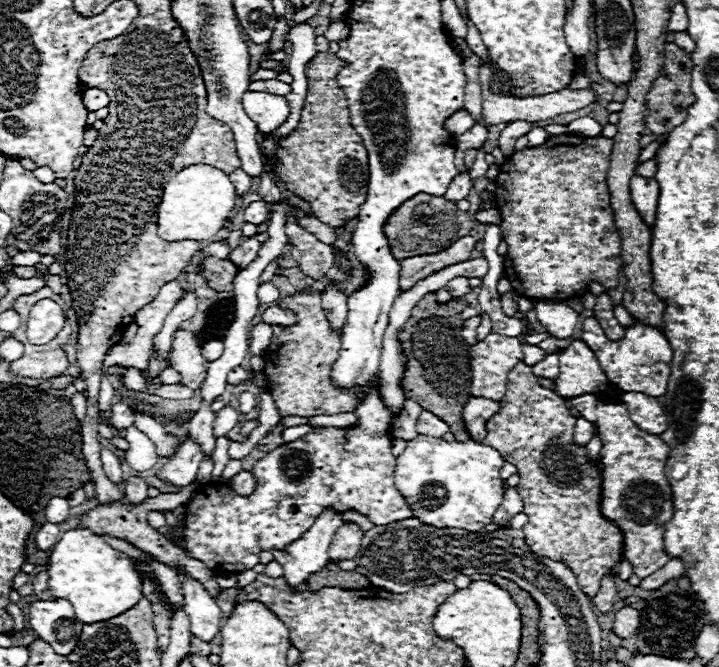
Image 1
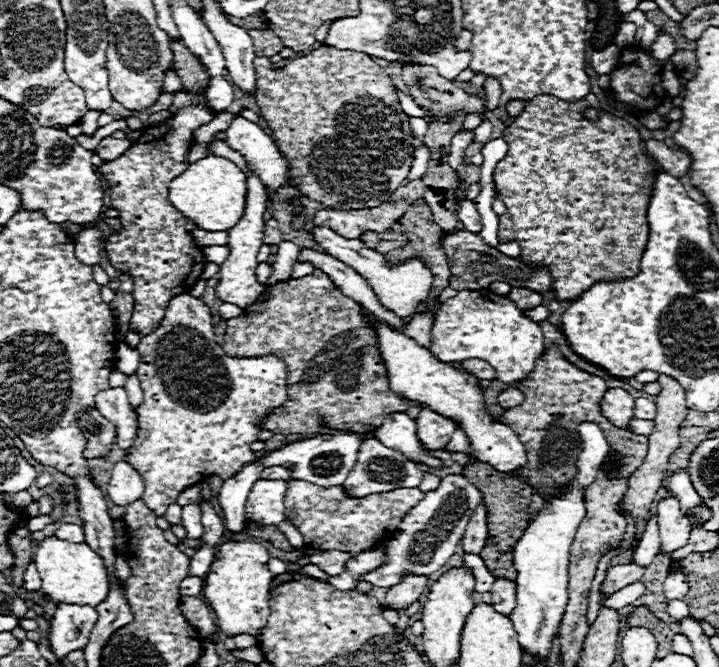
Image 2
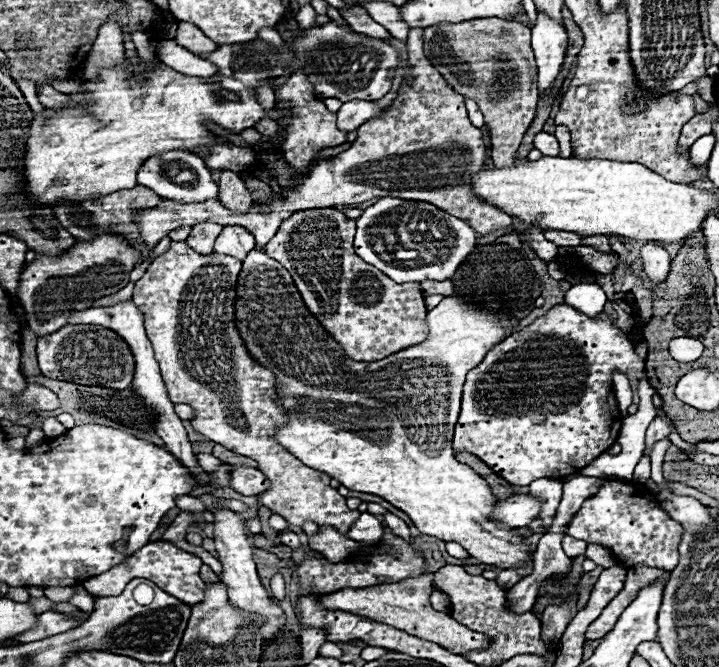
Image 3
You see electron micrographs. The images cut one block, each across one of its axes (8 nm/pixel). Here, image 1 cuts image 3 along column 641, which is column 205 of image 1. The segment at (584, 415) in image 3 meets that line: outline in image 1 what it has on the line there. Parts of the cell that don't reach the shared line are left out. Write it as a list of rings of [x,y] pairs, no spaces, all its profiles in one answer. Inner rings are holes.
[[[178,328],[172,338],[172,350],[170,350],[170,368],[180,372],[182,380],[180,386],[188,386],[192,390],[198,390],[204,382],[208,360],[202,356],[202,344],[196,332]]]

